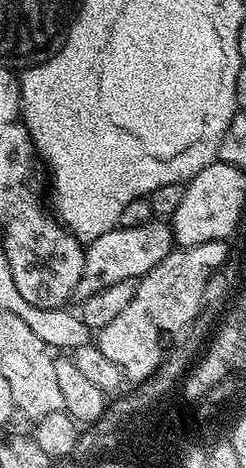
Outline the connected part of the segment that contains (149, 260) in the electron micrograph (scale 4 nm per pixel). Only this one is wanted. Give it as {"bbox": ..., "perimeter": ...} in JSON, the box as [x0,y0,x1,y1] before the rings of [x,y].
{"bbox":[73,218,175,298],"perimeter":[[[158,218],[149,220],[144,226],[113,228],[108,234],[100,234],[100,238],[96,238],[92,243],[85,245],[84,274],[80,274],[80,282],[74,287],[73,295],[81,298],[88,294],[96,294],[96,290],[104,290],[104,286],[112,286],[115,282],[139,281],[144,274],[148,274],[148,270],[152,270],[152,266],[160,266],[160,262],[164,262],[164,258],[168,258],[168,254],[175,251],[175,248],[171,225]]]}

